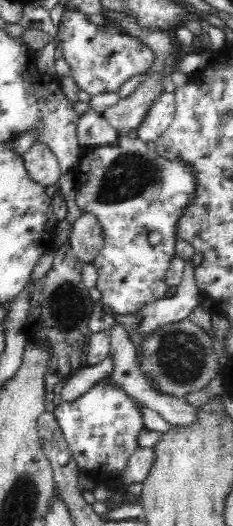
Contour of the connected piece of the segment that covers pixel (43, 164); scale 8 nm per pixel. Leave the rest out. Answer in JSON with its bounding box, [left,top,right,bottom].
[22,144,61,187]

